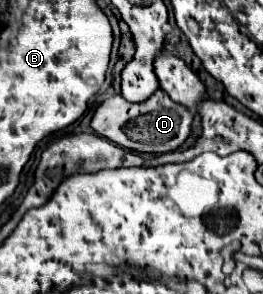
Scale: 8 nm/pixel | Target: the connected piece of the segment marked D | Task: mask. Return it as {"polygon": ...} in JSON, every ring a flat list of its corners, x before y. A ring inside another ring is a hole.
{"polygon":[[158,88,148,100,134,104,122,98,122,94,114,94,106,98,94,112,92,128,96,134,112,140,118,146,124,146,136,154,164,154,176,150,192,130,194,112,186,106,168,98,168,94]]}

